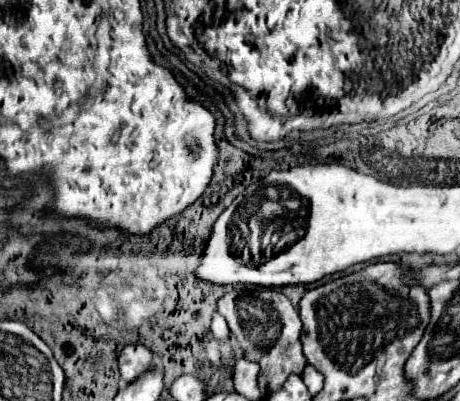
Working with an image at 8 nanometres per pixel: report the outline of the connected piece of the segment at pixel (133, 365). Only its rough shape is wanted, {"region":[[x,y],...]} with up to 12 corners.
{"region":[[128,345],[118,357],[122,379],[132,383],[154,369],[154,353]]}

